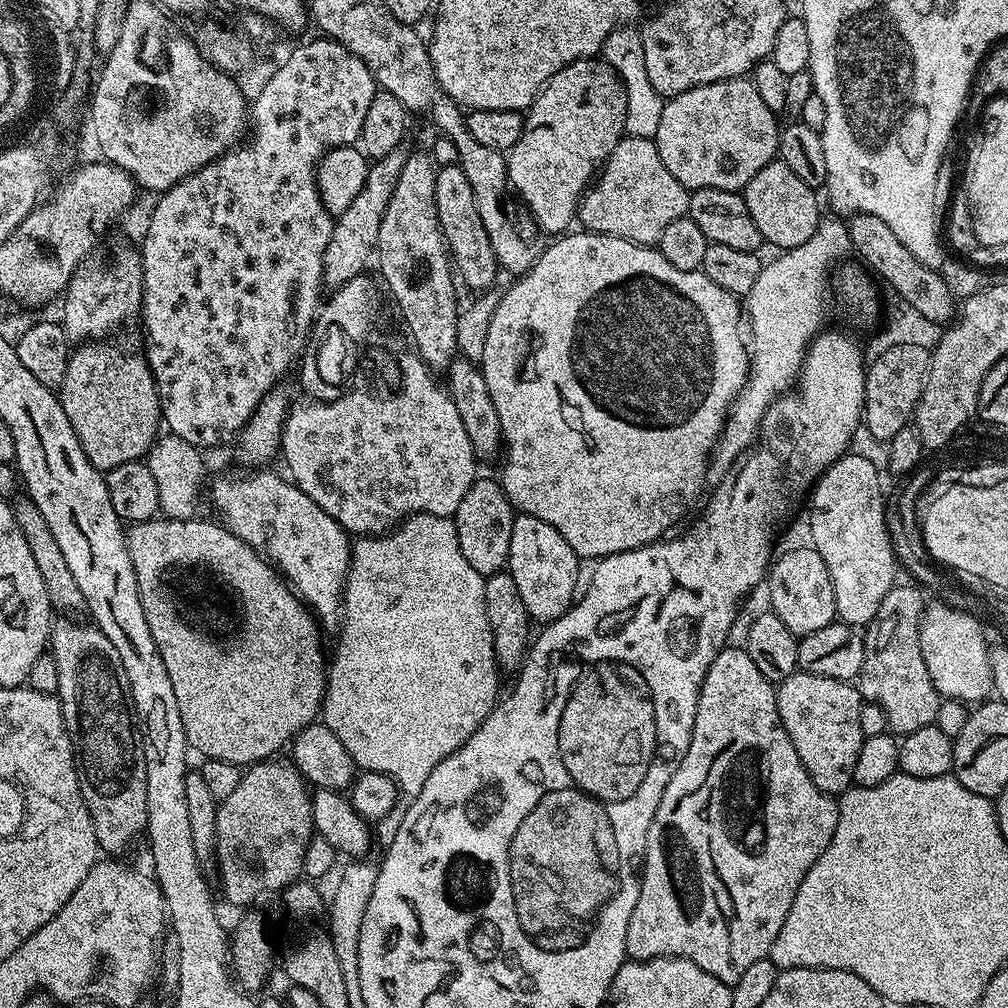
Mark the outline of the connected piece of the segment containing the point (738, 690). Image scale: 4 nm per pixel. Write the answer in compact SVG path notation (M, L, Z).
M740 646L732 647L724 647L718 658L710 662L710 670L706 670L706 678L700 687L690 746L678 770L674 770L674 778L670 778L662 794L662 802L654 814L648 845L644 851L638 906L634 906L634 914L626 930L626 953L633 960L680 956L684 960L692 960L694 966L702 966L706 974L714 974L714 978L718 978L723 984L736 986L759 960L769 959L774 938L778 938L778 930L782 930L782 922L786 922L786 914L790 914L790 906L798 894L798 886L802 886L802 878L806 878L810 866L818 862L822 850L826 850L826 846L830 846L830 838L834 838L834 826L838 826L840 805L829 793L818 790L810 774L806 774L806 766L802 766L802 758L798 758L798 750L794 750L794 742L790 742L780 721L773 681L767 680L762 670L754 666L754 658L750 658L748 651Z

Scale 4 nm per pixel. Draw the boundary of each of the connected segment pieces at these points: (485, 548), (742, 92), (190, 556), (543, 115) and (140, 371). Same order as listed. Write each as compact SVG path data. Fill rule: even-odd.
M477 478L470 490L466 490L462 502L458 502L454 517L462 558L466 558L466 562L470 562L470 566L474 566L474 570L478 570L478 574L485 578L493 576L495 572L505 571L514 519L514 509L507 494L495 479L492 480Z
M751 79L719 80L671 97L662 110L662 119L658 121L655 141L662 162L666 162L666 170L678 178L682 187L689 190L717 188L740 192L748 185L750 178L762 170L762 166L777 159L781 125L776 124L776 120L777 113L772 112L766 102L762 102Z
M153 518L127 529L128 553L134 566L134 578L138 582L138 598L142 602L142 614L146 615L146 626L154 634L154 646L162 654L166 674L174 685L174 698L178 701L178 714L182 714L182 726L189 745L201 752L201 757L221 760L241 766L259 764L277 755L280 747L291 745L298 733L310 726L321 715L326 687L326 652L320 645L321 625L313 611L288 587L279 572L259 552L253 550L242 538L228 531L223 523L212 520L172 520Z
M589 58L586 60L575 60L572 64L566 65L562 70L558 70L545 84L544 89L536 95L535 102L531 108L527 109L524 116L524 129L518 138L518 142L512 147L512 151L507 153L508 162L508 182L511 191L517 192L522 199L528 203L527 211L536 222L537 229L541 233L556 232L552 234L564 234L569 231L568 223L575 221L578 216L580 207L580 197L584 195L586 189L593 183L594 177L608 163L608 159L612 157L614 146L618 146L618 142L623 140L626 133L624 131L624 123L626 122L626 90L624 83L618 78L618 74L606 63L603 58Z
M85 342L73 347L68 358L68 365L66 366L66 378L61 382L58 389L62 410L66 410L66 418L70 418L70 426L74 426L74 434L78 434L78 442L82 446L82 450L86 450L86 458L90 458L92 465L105 474L114 466L122 466L122 462L134 462L135 460L147 457L149 449L158 439L158 433L161 431L159 428L162 428L160 395L156 393L156 383L152 377L152 371L147 359L139 351L136 351L137 353L127 352L126 349L119 348L116 344L108 343L112 342Z

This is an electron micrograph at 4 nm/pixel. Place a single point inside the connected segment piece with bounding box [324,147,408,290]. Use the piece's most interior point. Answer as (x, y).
(354, 233)

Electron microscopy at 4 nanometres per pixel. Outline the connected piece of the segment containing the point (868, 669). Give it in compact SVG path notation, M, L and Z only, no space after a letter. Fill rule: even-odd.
M900 582L893 586L886 598L882 598L878 614L874 614L874 618L863 629L864 661L858 677L861 697L884 711L889 729L896 734L907 734L922 730L922 726L935 724L942 699L934 682L930 682L930 670L926 670L926 662L922 662L920 619L926 599L915 583L909 583Z

